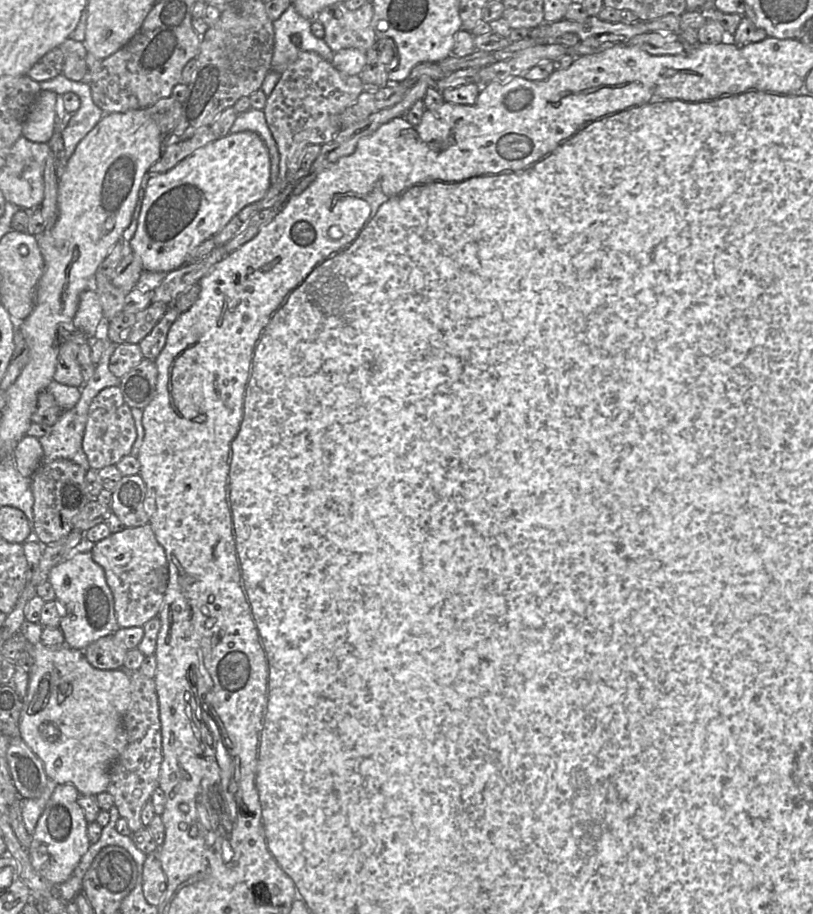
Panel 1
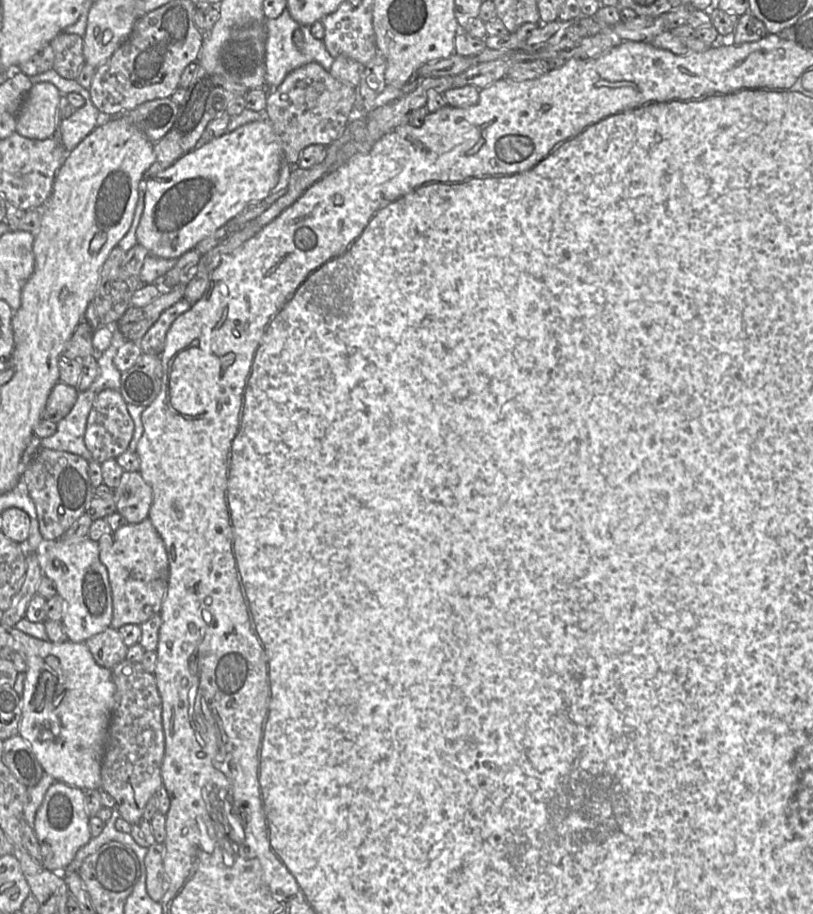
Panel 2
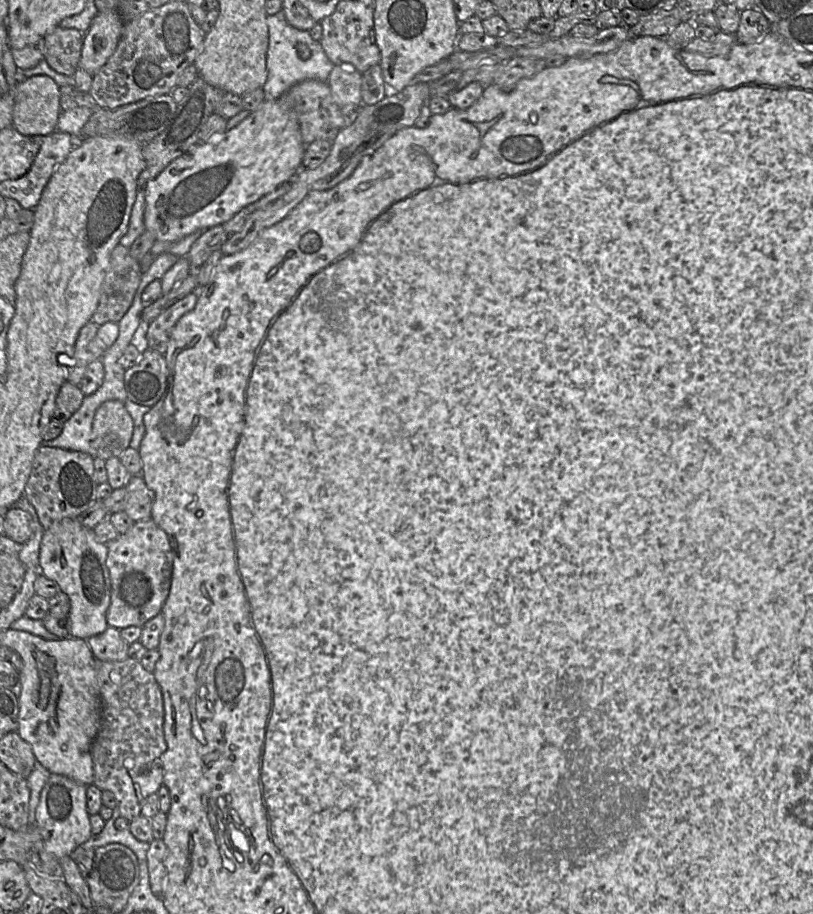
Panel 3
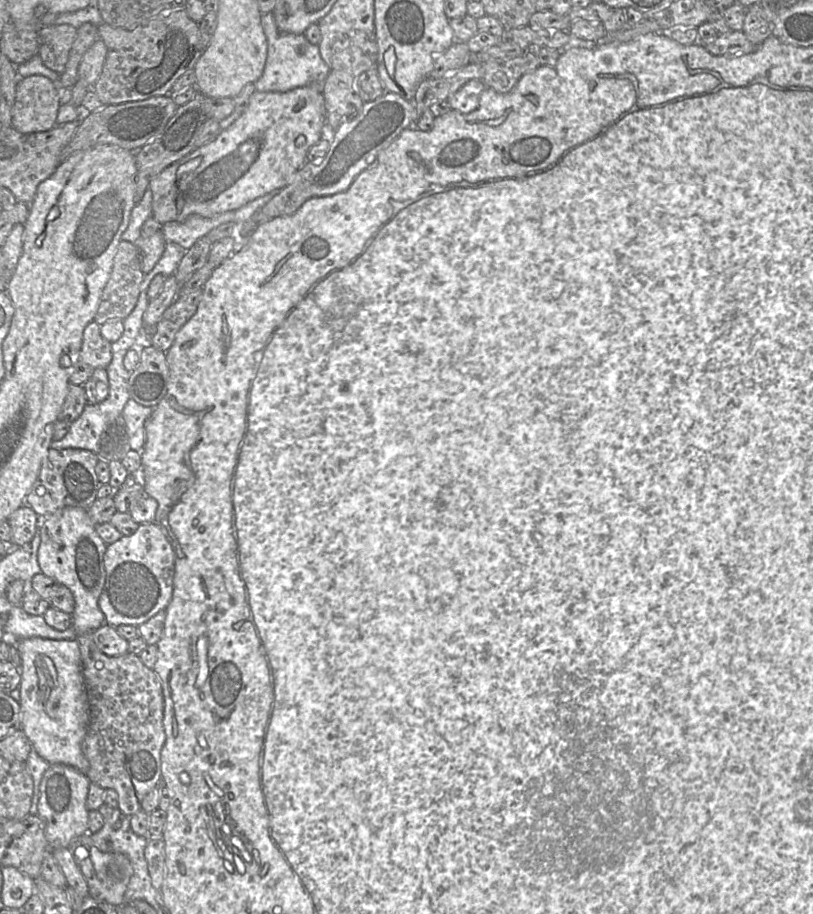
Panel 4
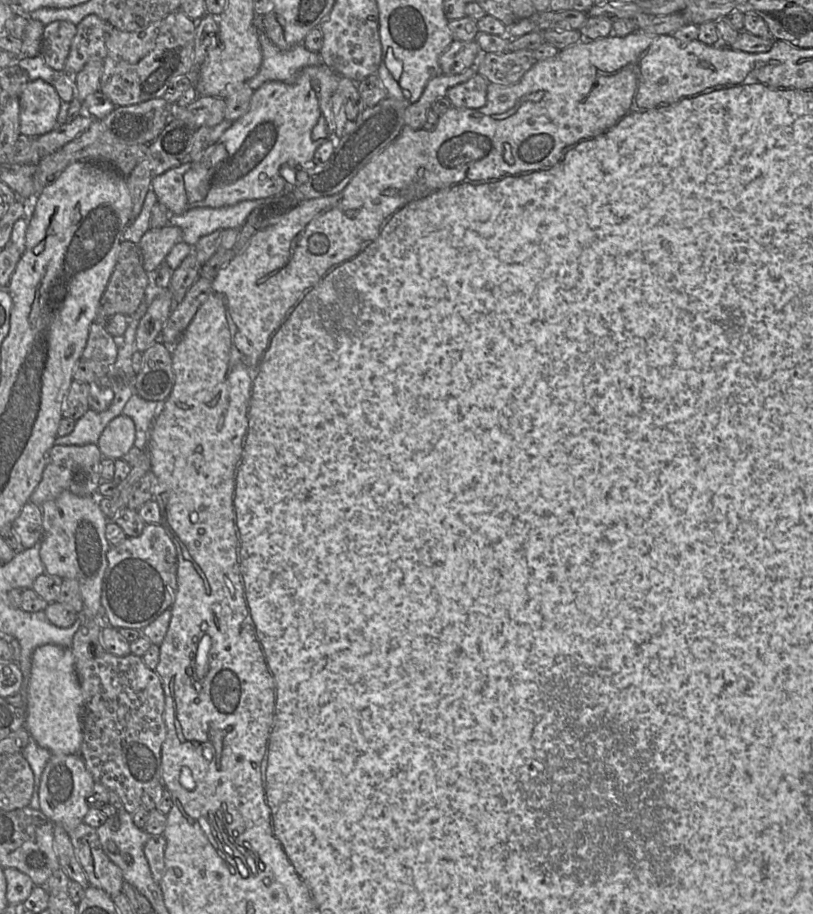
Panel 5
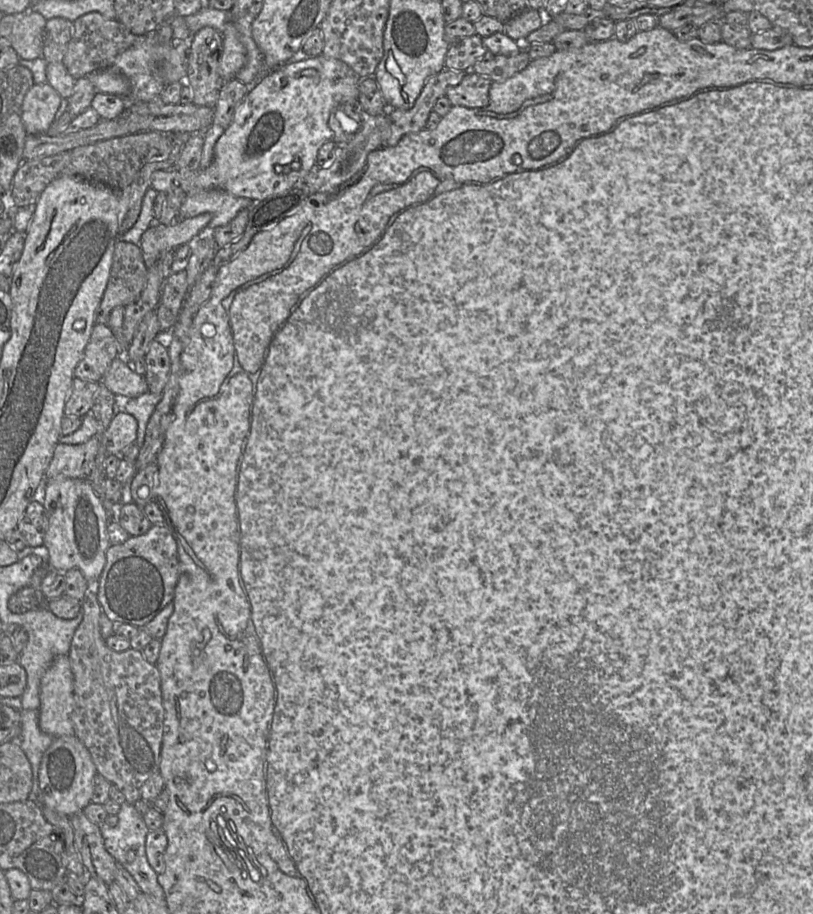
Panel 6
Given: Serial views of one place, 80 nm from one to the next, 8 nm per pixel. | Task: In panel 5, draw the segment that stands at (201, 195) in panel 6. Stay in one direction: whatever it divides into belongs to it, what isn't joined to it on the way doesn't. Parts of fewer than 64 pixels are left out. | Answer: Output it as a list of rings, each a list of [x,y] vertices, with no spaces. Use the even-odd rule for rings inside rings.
[[[254,199],[219,208],[192,208],[180,215],[172,215],[169,224],[179,227],[182,241],[193,248],[201,237],[218,229],[240,229],[250,213],[263,202],[264,199]]]

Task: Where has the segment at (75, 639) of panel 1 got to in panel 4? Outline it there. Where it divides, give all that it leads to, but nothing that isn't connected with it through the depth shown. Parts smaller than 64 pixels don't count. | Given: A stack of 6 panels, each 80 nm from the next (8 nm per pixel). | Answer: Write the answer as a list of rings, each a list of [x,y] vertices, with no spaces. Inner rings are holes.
[[[65,507],[50,516],[38,516],[37,521],[41,539],[37,558],[41,573],[72,592],[75,601],[72,627],[77,636],[92,633],[106,622],[99,598],[106,579],[104,554],[107,545],[97,534],[95,525],[87,510],[79,507]]]

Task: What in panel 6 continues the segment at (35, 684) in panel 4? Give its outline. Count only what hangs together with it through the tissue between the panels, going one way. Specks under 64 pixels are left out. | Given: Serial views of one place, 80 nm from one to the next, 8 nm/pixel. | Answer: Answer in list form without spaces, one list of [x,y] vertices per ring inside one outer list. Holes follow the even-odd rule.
[[[59,655],[41,679],[40,729],[54,738],[75,736],[71,721],[74,706],[74,678],[70,660],[68,655]]]

